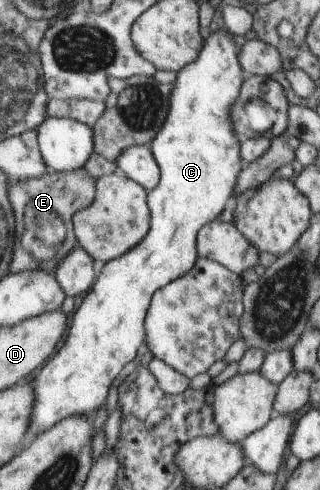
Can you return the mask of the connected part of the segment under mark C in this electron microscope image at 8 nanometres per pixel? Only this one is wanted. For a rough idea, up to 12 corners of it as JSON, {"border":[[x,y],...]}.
{"border":[[231,33],[176,72],[152,228],[100,266],[30,431],[93,418],[241,172]]}

